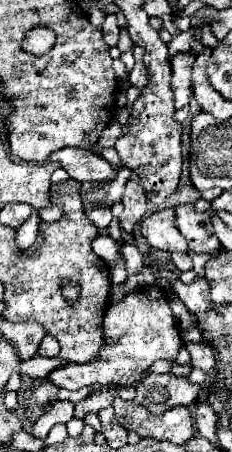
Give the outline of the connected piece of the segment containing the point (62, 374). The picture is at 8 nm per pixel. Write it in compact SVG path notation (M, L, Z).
M66 363L64 367L54 369L54 371L48 375L48 379L50 379L54 385L58 385L58 387L68 389L68 363Z

